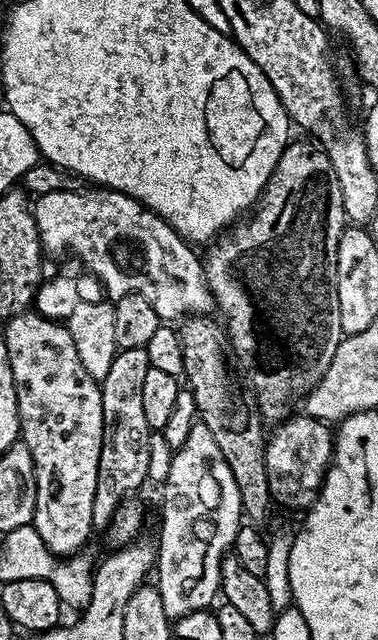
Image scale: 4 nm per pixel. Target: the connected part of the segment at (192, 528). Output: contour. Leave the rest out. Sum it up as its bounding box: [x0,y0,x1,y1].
[154,421,242,620]

